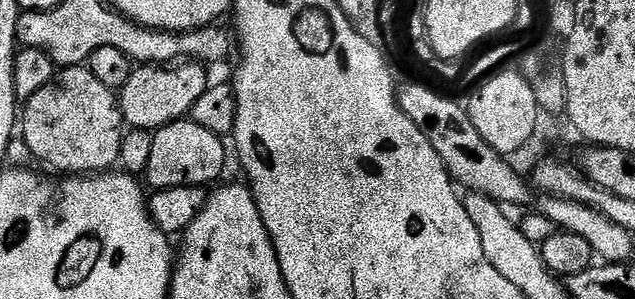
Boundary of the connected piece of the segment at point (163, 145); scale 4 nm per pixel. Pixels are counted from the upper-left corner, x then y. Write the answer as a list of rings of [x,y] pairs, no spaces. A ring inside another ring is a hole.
[[[193,120],[173,122],[153,131],[152,152],[144,178],[151,182],[154,190],[184,188],[185,186],[209,187],[209,182],[217,183],[226,170],[226,146],[223,135],[200,128]]]

